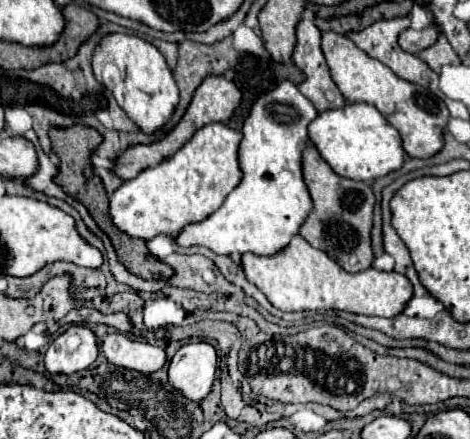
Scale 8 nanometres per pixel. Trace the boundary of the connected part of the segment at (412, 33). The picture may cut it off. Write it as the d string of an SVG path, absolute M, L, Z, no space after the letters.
M427 26L427 28L421 30L421 32L407 28L407 30L403 30L403 32L399 34L397 42L399 42L399 46L401 46L405 52L417 54L417 52L425 50L427 46L431 46L431 44L437 40L437 34L439 34L437 26Z

